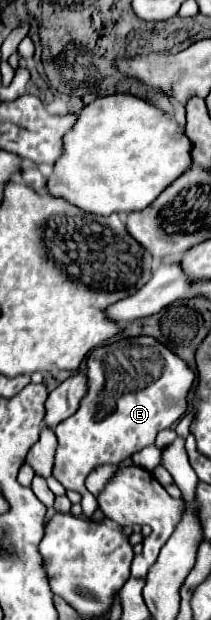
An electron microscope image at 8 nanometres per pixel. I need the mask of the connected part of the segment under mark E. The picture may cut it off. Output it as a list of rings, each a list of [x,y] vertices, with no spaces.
[[[128,337],[98,347],[90,353],[86,367],[88,393],[78,411],[54,429],[58,449],[52,475],[66,489],[82,495],[82,515],[90,517],[98,503],[84,487],[86,477],[102,465],[120,465],[140,449],[154,445],[158,431],[170,427],[186,411],[186,395],[194,383],[194,373],[152,337]]]

